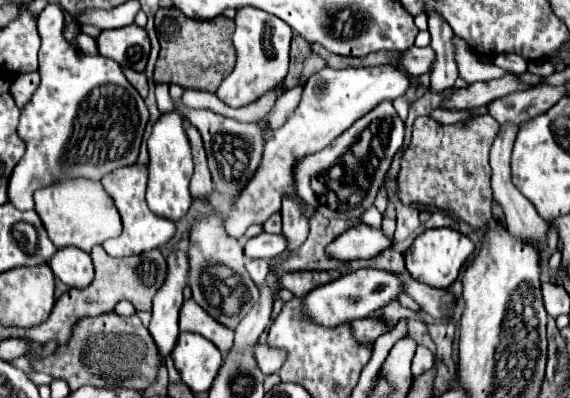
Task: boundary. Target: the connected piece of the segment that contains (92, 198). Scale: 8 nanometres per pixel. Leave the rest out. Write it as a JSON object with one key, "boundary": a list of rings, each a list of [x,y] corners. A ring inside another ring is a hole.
{"boundary":[[[85,177],[57,181],[55,185],[35,191],[33,199],[35,211],[41,217],[49,239],[57,249],[73,245],[89,253],[95,245],[103,243],[105,239],[121,235],[121,217],[111,195],[103,189],[101,181],[87,181]]]}

